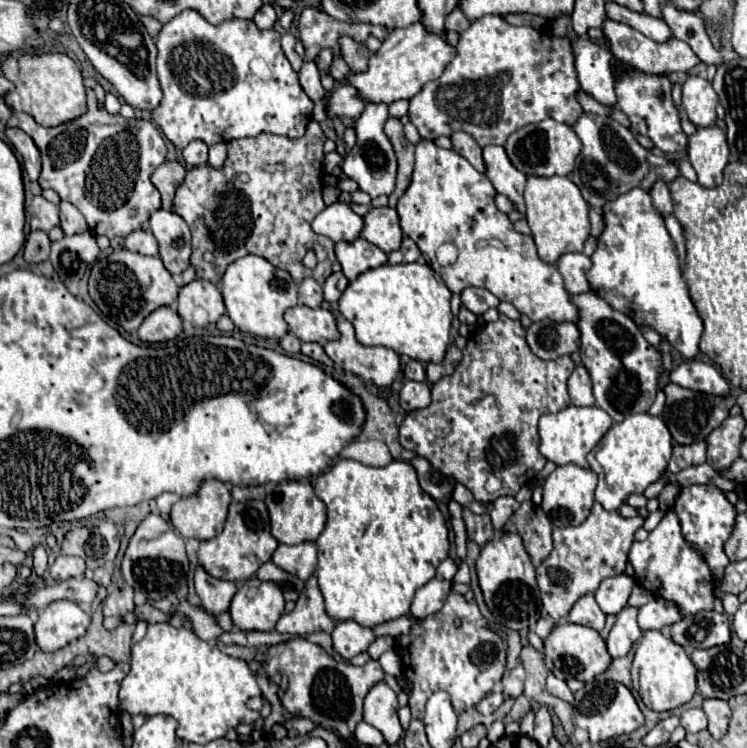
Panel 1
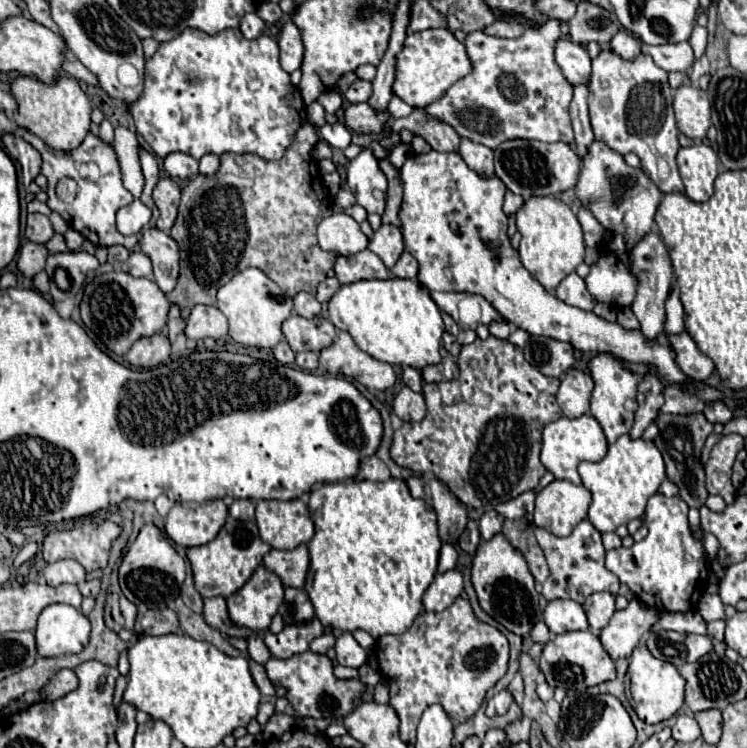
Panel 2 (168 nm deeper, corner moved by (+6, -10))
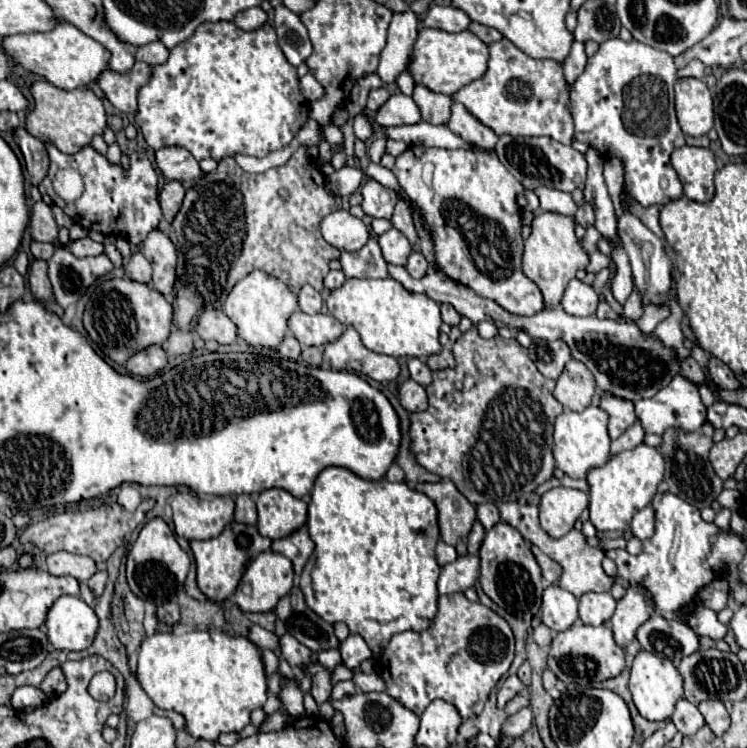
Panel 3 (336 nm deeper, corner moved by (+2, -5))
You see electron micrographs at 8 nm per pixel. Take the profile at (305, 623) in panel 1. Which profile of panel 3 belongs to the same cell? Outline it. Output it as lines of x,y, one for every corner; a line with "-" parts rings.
289,633
281,637
281,655
291,667
303,667
311,659
311,651
305,645
299,645
299,641
295,641

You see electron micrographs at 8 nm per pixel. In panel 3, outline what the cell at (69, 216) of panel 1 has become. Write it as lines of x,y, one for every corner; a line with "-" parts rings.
85,237
85,239
77,239
71,241
67,245
67,249
75,255
75,257
87,257
87,255
101,255
103,253
103,243
95,243
93,239

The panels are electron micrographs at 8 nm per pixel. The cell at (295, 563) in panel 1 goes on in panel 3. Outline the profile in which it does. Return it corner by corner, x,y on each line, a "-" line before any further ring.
303,525
297,531
293,531
291,535
273,541
271,549
277,551
277,553
283,553
285,557
289,557
293,561
295,575
301,575
307,559
311,557
313,549
315,549
315,543
311,541
311,537
307,533
307,525

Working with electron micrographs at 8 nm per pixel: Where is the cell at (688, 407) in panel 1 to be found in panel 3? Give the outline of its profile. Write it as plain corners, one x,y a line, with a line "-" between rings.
705,423
695,433
679,433
675,429
667,429
661,445
661,453
665,459
665,483
669,485
669,491
685,499
687,503
695,505
697,509
709,507
723,489
723,481
715,475
709,463
709,449
713,445
711,437
713,437
713,427
709,423

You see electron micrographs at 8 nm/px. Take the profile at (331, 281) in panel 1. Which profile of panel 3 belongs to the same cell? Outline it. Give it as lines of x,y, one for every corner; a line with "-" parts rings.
329,271
327,277
325,277
325,287
327,287
327,289
337,289
337,287
341,287
343,283
345,283
343,271

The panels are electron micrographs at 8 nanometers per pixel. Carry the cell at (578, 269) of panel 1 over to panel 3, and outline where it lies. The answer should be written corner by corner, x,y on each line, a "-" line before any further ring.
573,279
563,295
561,307
565,309
565,313
573,315
573,317
589,317
595,315
599,305
599,295
591,285
581,283
579,279

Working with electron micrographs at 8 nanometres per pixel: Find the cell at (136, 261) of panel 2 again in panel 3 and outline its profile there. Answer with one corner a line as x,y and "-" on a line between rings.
133,253
131,261
125,267
125,277
151,285
151,263
143,257
143,253

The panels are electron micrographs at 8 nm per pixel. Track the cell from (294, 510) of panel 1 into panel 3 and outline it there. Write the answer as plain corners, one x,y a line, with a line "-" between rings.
267,489
257,497
257,529
263,537
281,539
307,521
307,505
285,489

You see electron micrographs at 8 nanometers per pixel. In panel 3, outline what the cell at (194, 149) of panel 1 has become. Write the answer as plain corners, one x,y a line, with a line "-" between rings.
159,149
155,151
155,163
167,181
189,181
201,175
199,163
187,153
187,149

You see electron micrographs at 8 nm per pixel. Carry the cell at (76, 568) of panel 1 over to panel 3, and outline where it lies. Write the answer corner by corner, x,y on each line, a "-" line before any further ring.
57,551
47,555
47,567
51,575
71,575
77,581
87,581
95,571
95,561
91,557
67,553
67,551

